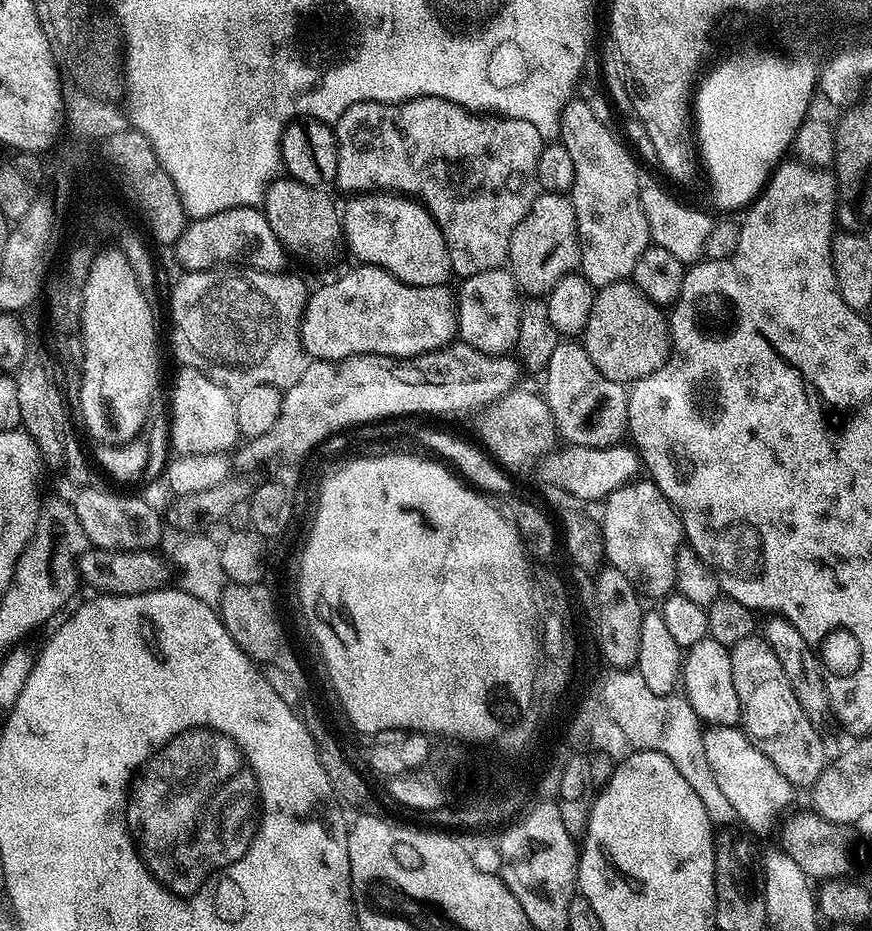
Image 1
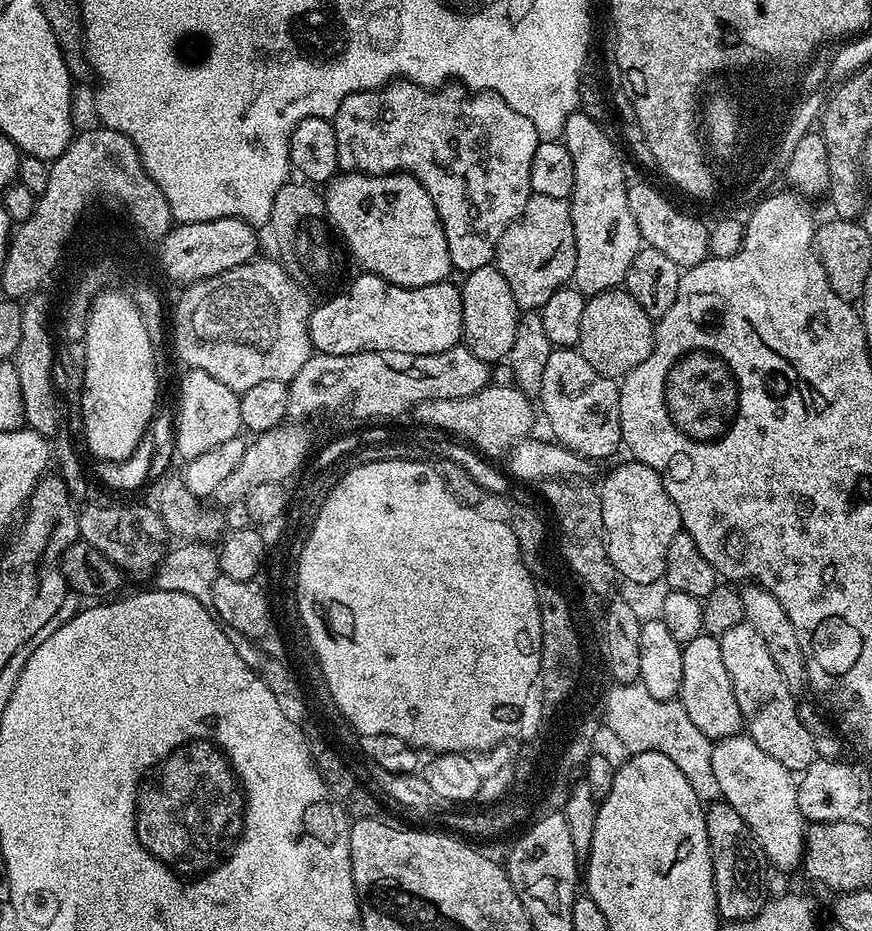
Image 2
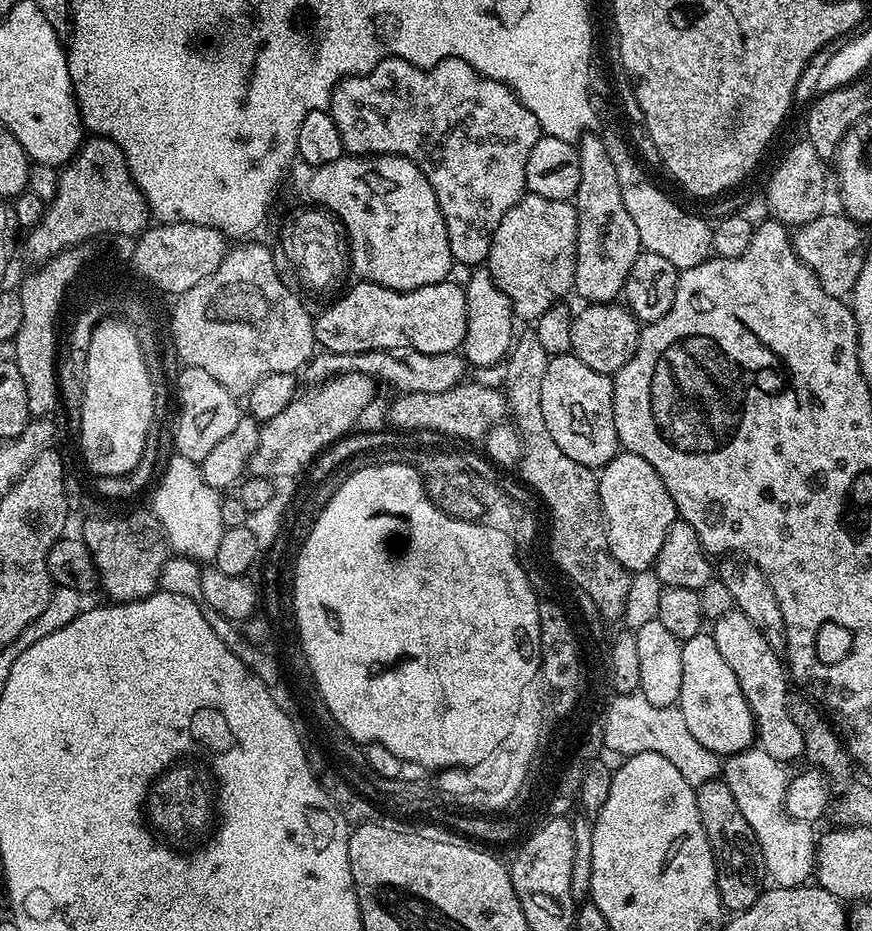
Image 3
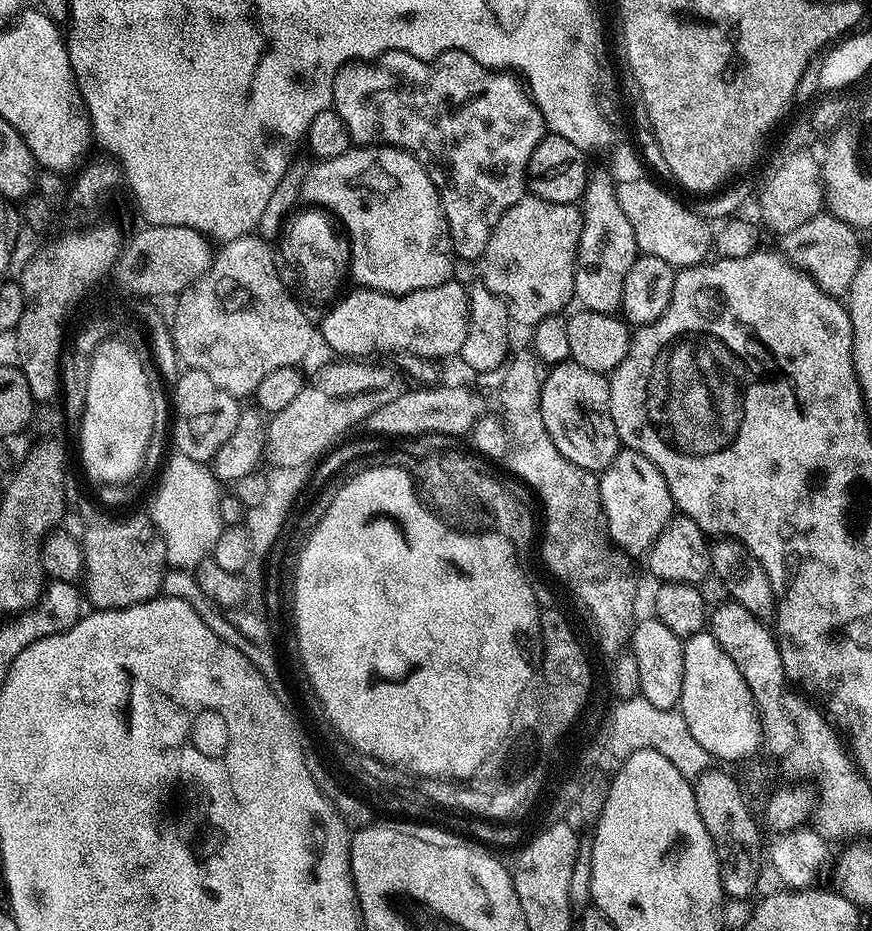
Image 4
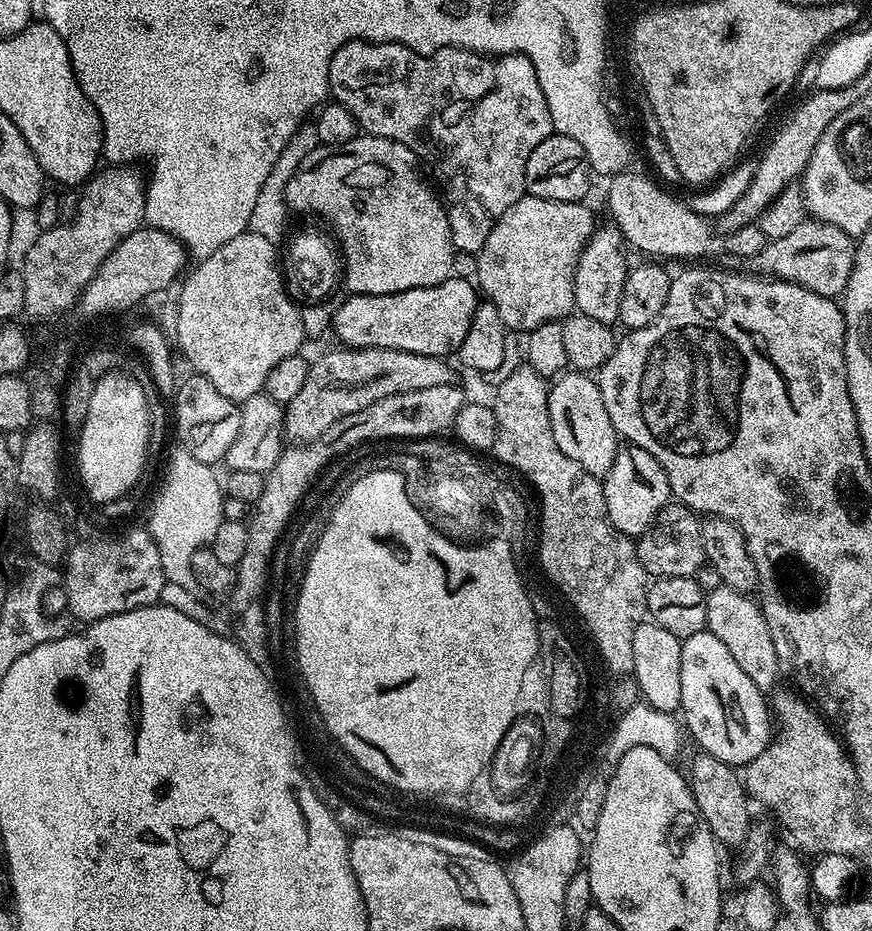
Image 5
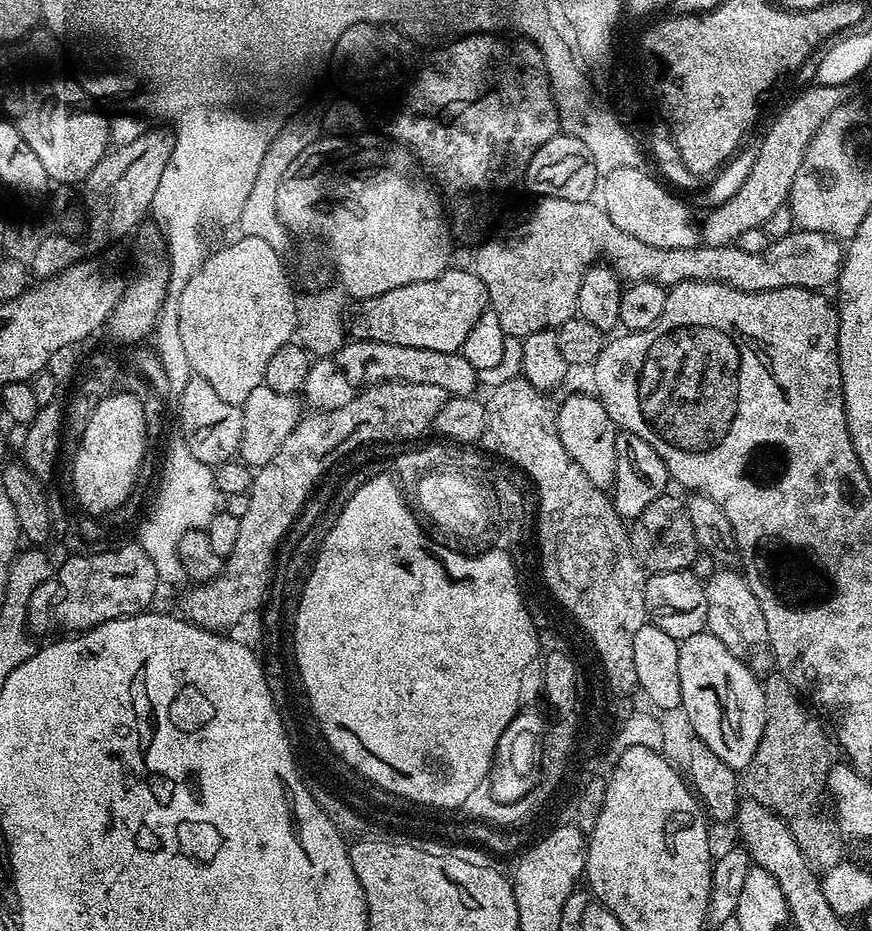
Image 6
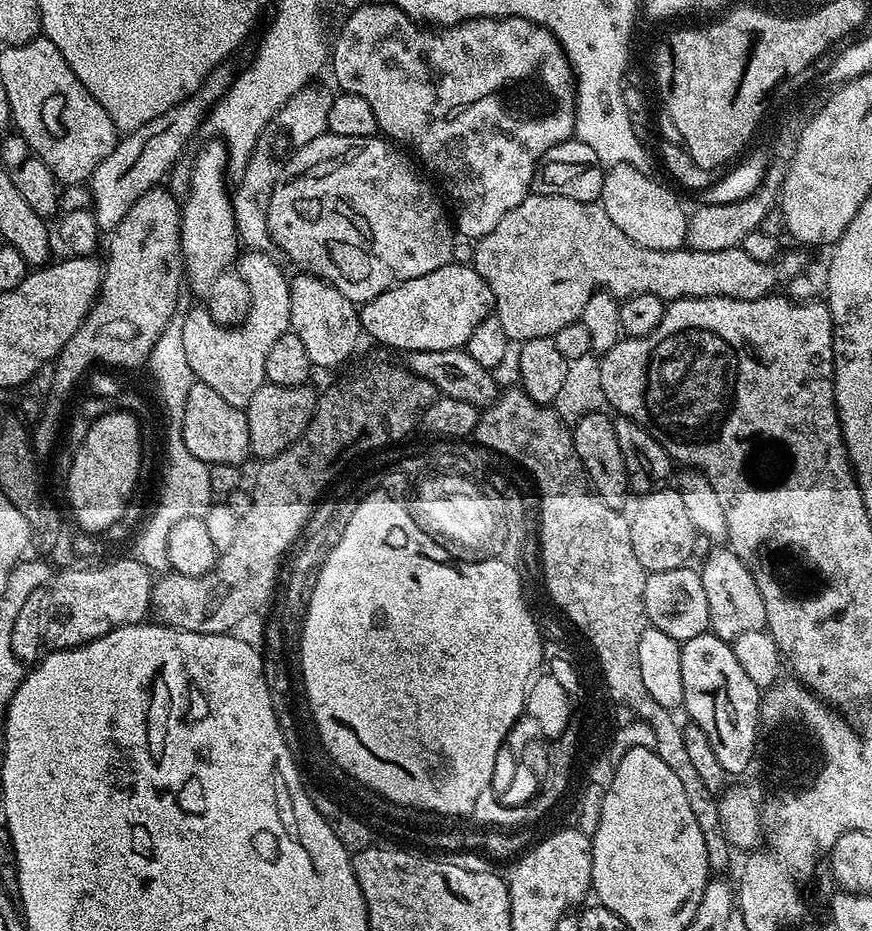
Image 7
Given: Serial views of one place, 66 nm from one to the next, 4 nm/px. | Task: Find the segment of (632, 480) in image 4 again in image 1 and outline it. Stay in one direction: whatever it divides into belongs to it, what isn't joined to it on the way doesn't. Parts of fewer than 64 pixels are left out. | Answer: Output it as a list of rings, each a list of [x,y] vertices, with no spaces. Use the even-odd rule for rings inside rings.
[[[637,478],[609,494],[608,499],[603,501],[602,508],[604,555],[607,563],[617,573],[630,578],[630,582],[645,597],[663,598],[669,595],[676,586],[676,551],[686,540],[684,523],[680,520],[676,507],[651,479]]]

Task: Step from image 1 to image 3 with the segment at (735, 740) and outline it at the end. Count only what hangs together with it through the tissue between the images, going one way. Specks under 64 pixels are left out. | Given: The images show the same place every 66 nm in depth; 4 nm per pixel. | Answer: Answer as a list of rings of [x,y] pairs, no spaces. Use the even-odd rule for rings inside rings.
[[[753,746],[727,757],[723,761],[721,775],[759,840],[767,875],[771,880],[773,878],[772,882],[777,887],[797,888],[805,885],[815,873],[818,836],[809,821],[793,820],[784,812],[785,792],[790,779],[784,768],[781,761]]]

